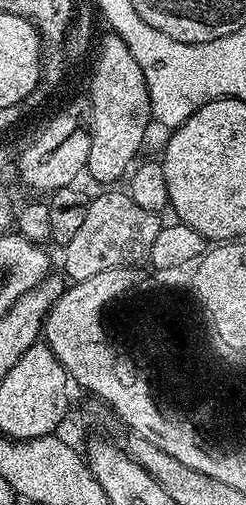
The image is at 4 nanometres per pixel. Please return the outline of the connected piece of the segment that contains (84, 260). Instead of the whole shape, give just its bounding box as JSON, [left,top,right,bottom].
[62,188,164,282]

